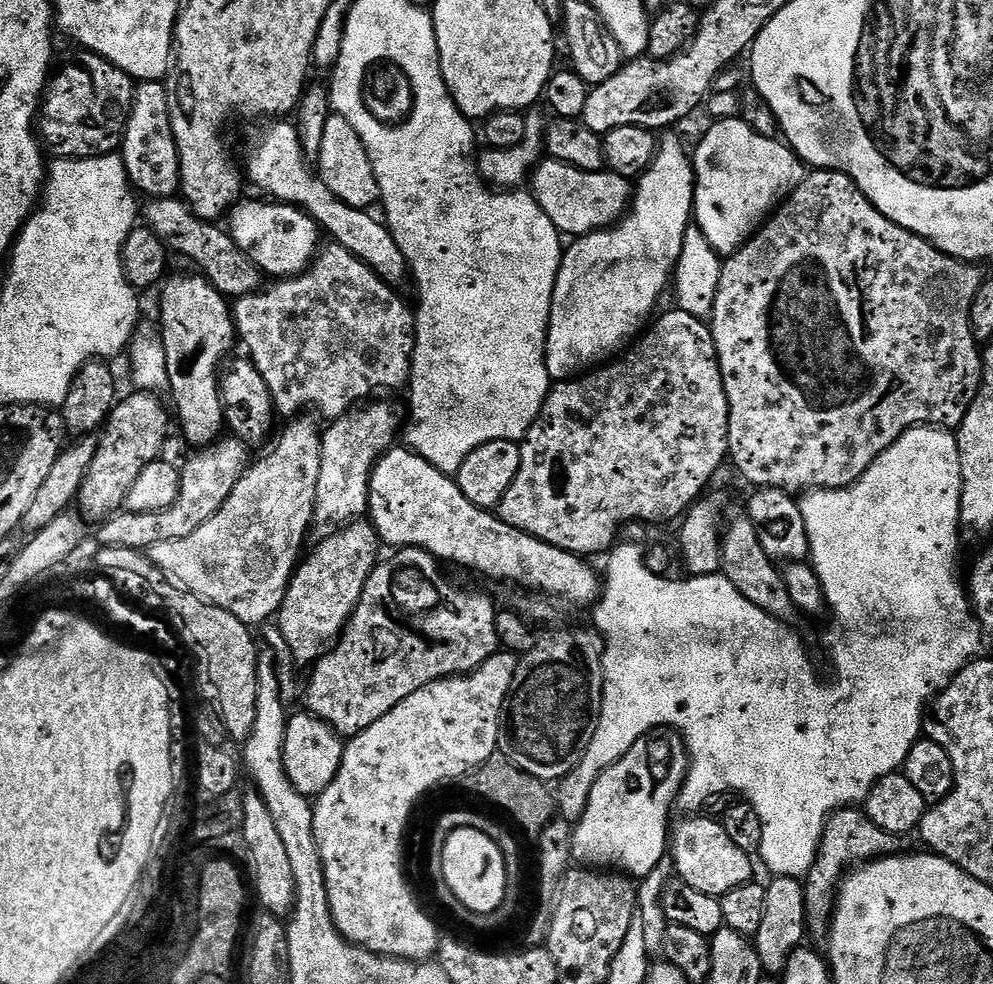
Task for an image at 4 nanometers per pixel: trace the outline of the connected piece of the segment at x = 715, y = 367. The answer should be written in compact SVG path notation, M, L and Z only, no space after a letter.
M679 310L671 311L666 313L656 325L655 323L651 325L652 332L645 331L639 337L635 347L620 358L625 360L617 359L579 378L557 383L549 391L544 399L544 411L532 423L532 428L520 444L518 478L514 478L510 490L506 490L502 498L498 509L500 519L520 532L530 534L539 540L558 542L562 550L572 552L576 556L593 558L592 556L598 555L599 552L607 553L617 543L616 535L619 534L623 524L628 524L631 520L653 520L654 523L660 524L663 520L674 519L675 516L683 517L688 509L705 495L707 488L704 487L711 482L712 475L719 470L723 460L725 463L728 456L728 399L722 382L720 360L716 356L716 344L712 341L711 327L697 316Z

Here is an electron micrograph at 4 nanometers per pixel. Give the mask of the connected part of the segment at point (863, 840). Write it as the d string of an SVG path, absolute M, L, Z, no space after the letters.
M855 807L834 812L824 821L824 833L816 848L816 857L803 881L806 932L811 939L813 936L814 939L823 941L829 935L838 889L846 873L885 856L897 855L901 851L900 844L901 837L874 826L874 822L870 822L863 811Z

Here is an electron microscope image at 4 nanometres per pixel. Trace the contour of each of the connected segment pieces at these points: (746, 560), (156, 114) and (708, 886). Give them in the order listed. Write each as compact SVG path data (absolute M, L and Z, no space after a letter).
M740 514L731 520L732 517L723 529L720 542L720 572L724 579L736 587L742 598L754 602L754 606L764 610L768 616L781 622L791 621L791 616L797 615L798 609L794 606L790 594L786 594L781 569L762 550L752 519L747 514Z
M146 80L135 85L132 93L132 113L124 131L122 155L128 178L135 191L145 197L175 197L180 188L180 155L172 133L170 92L163 83Z
M704 814L684 818L677 828L675 825L671 829L670 855L678 879L702 894L721 897L753 879L753 857L730 842L719 819L707 820Z

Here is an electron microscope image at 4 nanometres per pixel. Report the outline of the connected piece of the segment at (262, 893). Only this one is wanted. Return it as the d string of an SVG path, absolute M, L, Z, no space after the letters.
M251 795L244 796L242 837L244 836L244 844L248 847L248 860L252 863L252 880L256 883L256 896L260 899L261 906L268 911L265 913L276 918L284 918L291 913L296 902L294 866L288 853L290 844L283 831L276 825L276 819L268 809L268 801L263 795Z

